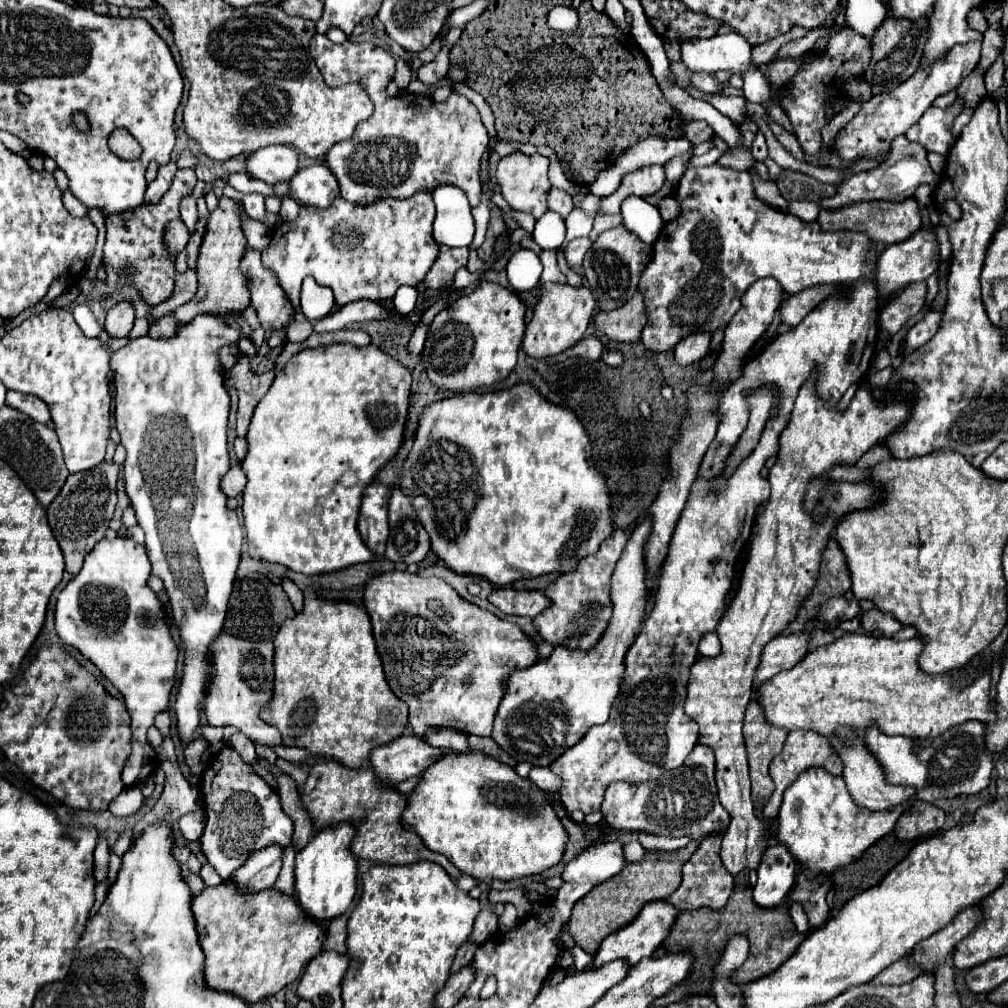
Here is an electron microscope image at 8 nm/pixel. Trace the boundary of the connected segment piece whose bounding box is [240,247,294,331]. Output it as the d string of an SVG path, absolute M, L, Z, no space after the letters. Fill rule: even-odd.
M246 247L240 267L244 267L246 271L248 291L252 295L252 307L256 309L262 329L276 331L280 327L286 327L294 309L290 301L286 301L282 289L278 289L278 281L274 281L270 269L262 269L260 251Z

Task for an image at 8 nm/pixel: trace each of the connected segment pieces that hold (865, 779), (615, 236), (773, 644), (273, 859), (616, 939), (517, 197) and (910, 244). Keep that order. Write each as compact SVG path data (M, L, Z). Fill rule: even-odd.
M856 737L856 741L852 745L844 745L836 739L832 739L832 745L836 747L836 751L840 753L842 757L842 763L844 763L844 781L846 781L846 787L854 799L854 803L862 805L862 807L868 807L872 811L882 811L882 809L888 809L888 807L894 807L894 805L900 805L900 803L906 803L912 795L914 795L914 789L910 787L894 787L894 785L888 785L884 781L884 771L882 767L876 763L874 755L868 753L862 737Z
M622 225L604 231L588 249L584 257L584 277L598 299L600 311L612 311L622 307L634 293L642 269L650 263L652 247L638 239L638 235L626 231Z
M794 633L794 635L778 635L774 637L762 651L760 665L756 667L754 675L754 693L776 673L794 667L802 657L808 653L808 633Z
M268 845L266 849L260 849L254 853L254 857L248 857L246 865L238 869L230 879L246 891L262 891L276 883L280 869L282 869L282 855L284 847L280 845Z
M668 901L646 903L642 913L634 919L634 923L630 923L626 929L620 929L618 933L612 933L610 937L606 937L606 941L602 941L602 945L594 957L594 967L614 961L614 959L622 959L622 957L626 957L630 961L630 965L636 965L642 957L650 957L654 953L654 949L668 937L670 927L674 925L678 913L680 913L680 909Z
M510 153L498 161L496 167L496 183L500 187L502 197L510 205L512 211L522 211L532 217L542 217L546 213L546 193L550 191L548 179L548 157L542 155L524 155L524 153Z
M920 229L918 233L914 233L914 237L890 245L886 247L876 261L876 289L880 293L880 297L888 297L892 293L902 291L904 287L908 287L910 283L916 281L926 281L938 265L938 241L934 233L928 233L926 229Z

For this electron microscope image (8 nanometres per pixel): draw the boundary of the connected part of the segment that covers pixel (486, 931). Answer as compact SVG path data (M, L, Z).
M482 909L482 911L478 913L478 917L476 917L474 931L472 931L470 939L482 943L486 937L494 935L494 933L496 933L496 921L498 921L498 917L494 915L492 909Z

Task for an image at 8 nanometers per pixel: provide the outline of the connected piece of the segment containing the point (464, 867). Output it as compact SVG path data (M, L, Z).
M448 753L434 767L426 769L414 793L408 797L408 807L402 821L410 831L422 837L430 851L444 855L464 875L470 875L478 881L512 881L538 875L562 861L568 843L568 833L548 803L546 793L530 779L518 777L512 767L498 763L494 757L484 753Z

